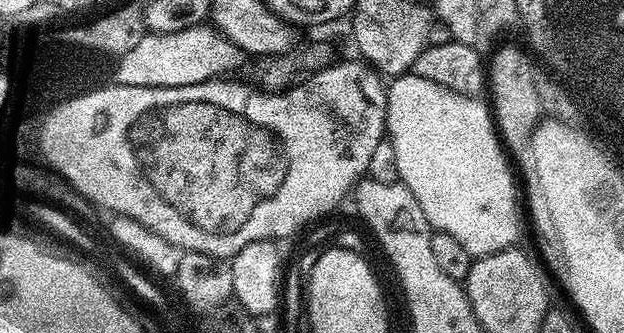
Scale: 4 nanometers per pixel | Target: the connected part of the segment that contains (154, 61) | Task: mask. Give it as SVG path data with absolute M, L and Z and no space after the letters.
M204 23L186 28L185 31L169 33L146 32L141 42L133 51L122 54L118 61L112 80L114 84L125 86L189 86L214 80L227 75L233 69L241 68L247 54L233 44L214 26Z

